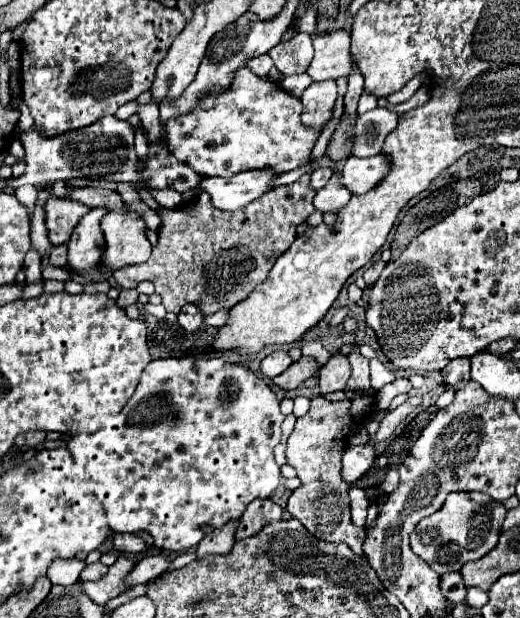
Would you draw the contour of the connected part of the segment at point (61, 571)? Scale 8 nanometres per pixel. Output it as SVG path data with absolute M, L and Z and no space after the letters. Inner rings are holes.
M55 559L53 565L49 567L49 581L53 585L73 585L79 581L79 573L83 571L85 563L83 561L77 561L77 559Z

